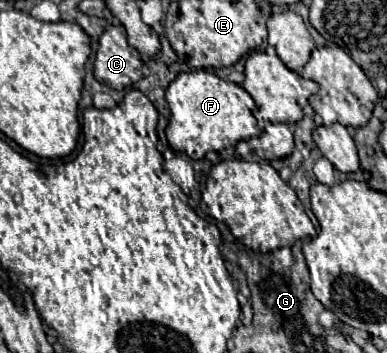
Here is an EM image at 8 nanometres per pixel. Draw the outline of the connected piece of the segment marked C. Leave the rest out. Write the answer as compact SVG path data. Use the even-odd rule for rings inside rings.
M106 27L100 37L100 49L94 61L94 77L116 91L122 91L144 77L142 67L144 63L140 53L128 45L124 27Z

